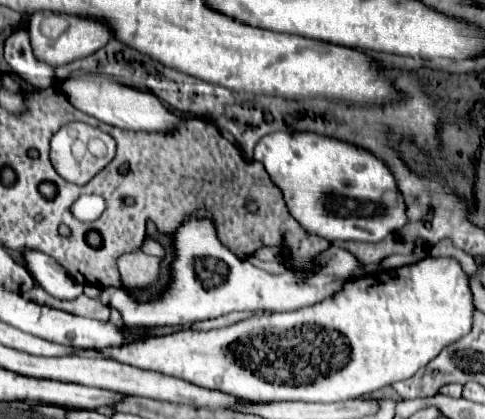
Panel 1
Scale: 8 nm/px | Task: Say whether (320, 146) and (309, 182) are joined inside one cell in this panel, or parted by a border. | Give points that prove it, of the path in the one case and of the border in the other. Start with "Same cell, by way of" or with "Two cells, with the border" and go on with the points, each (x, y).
Same cell, by way of (306, 182)

